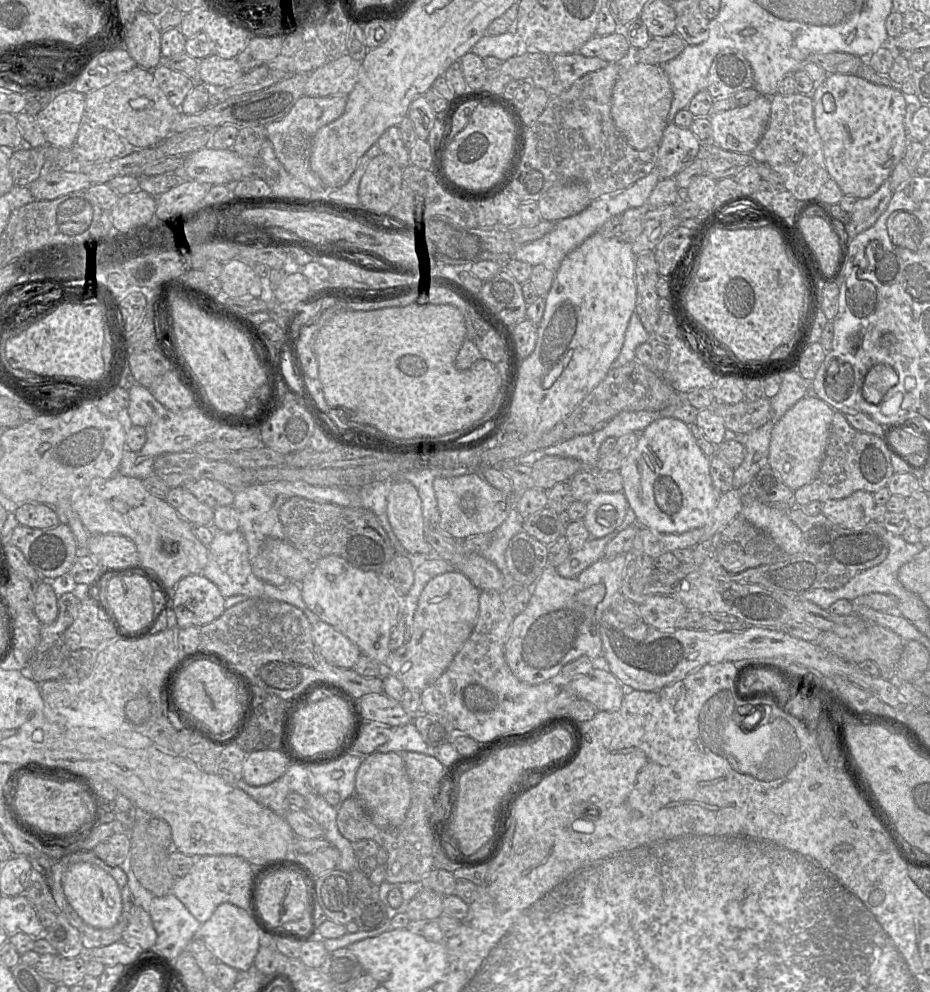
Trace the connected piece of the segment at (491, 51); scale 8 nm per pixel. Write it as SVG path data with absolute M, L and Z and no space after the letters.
M514 30L500 35L485 35L471 49L471 52L481 58L496 57L502 61L519 54L522 44Z

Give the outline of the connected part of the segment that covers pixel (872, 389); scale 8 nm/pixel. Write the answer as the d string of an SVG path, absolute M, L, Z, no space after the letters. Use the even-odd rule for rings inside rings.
M876 364L866 374L862 397L870 404L878 404L886 392L898 383L898 374L888 364Z

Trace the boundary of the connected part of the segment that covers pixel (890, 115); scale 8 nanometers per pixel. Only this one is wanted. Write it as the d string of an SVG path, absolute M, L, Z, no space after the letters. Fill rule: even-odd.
M828 74L808 96L813 100L815 128L822 141L829 177L836 182L843 195L857 199L872 196L901 161L910 140L904 125L905 95L899 89L877 85L853 74Z

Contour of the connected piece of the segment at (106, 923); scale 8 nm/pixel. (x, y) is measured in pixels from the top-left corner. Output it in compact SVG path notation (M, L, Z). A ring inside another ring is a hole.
M74 863L62 876L65 898L76 914L96 929L114 927L123 911L121 889L115 879L100 867L91 863Z

